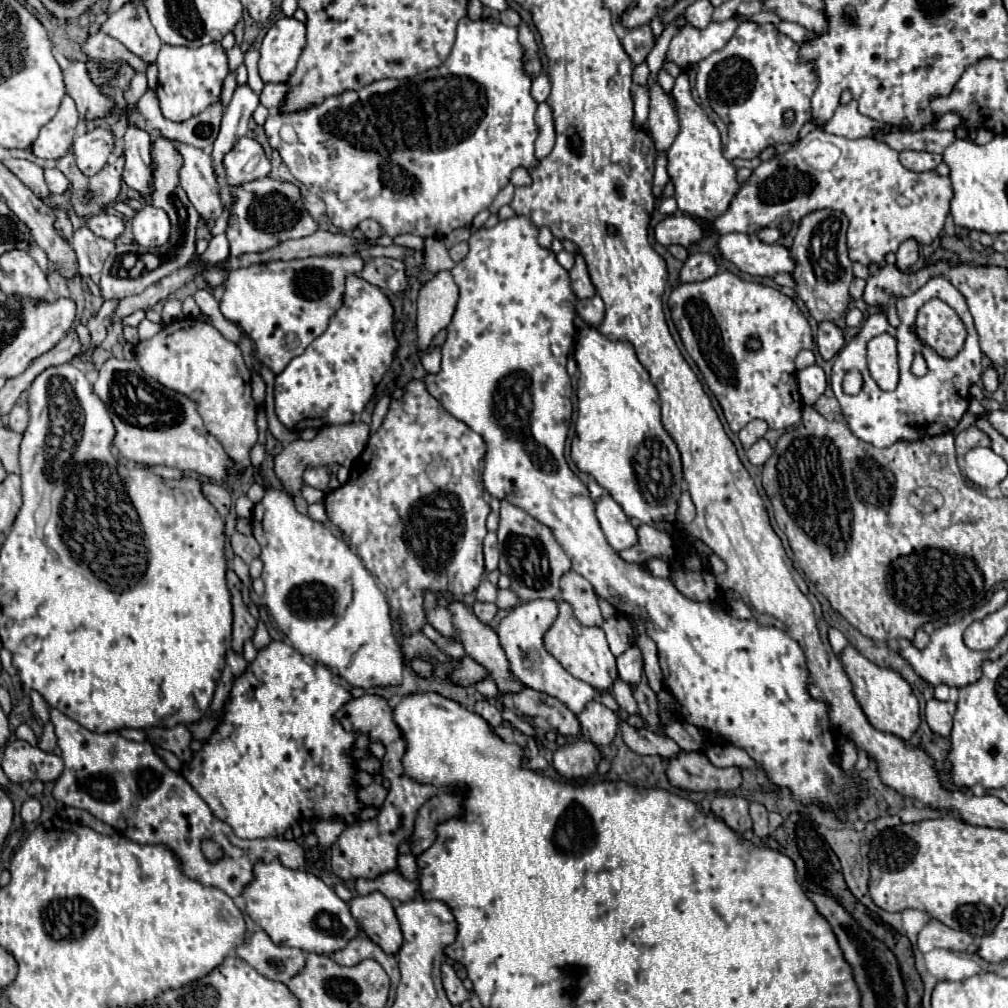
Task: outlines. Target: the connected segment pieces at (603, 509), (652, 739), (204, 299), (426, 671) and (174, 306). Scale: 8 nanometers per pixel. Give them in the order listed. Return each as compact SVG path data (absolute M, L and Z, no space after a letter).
M603 493L595 503L595 515L607 537L607 543L615 551L631 549L637 545L635 527L631 525L629 517L623 513L623 509L615 503L615 499L609 493Z
M619 719L619 729L623 731L623 741L627 743L627 747L639 755L661 755L663 759L671 759L679 753L679 745L673 739L655 735L645 727L631 727L627 719Z
M199 289L199 291L193 295L193 299L195 299L195 303L199 305L201 313L207 315L209 321L211 321L215 327L221 329L221 323L225 321L225 317L221 315L221 311L219 311L219 303L213 299L211 291L207 291L207 289Z
M415 657L415 659L411 659L409 661L409 665L411 665L411 669L419 675L419 677L431 677L433 675L433 671L435 671L435 667L433 667L433 663L431 661L427 661L427 659L421 659L421 657Z
M167 299L167 303L163 305L163 313L161 313L165 325L169 325L175 319L179 319L179 305L181 305L179 299Z

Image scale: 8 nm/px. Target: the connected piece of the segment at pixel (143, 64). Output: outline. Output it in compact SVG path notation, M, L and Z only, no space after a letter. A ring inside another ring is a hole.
M99 31L93 37L87 37L83 41L83 51L91 57L91 59L99 59L99 61L107 61L107 63L127 63L135 73L145 73L147 71L147 61L143 61L139 55L131 53L123 43L119 43L117 39L105 35L103 31Z

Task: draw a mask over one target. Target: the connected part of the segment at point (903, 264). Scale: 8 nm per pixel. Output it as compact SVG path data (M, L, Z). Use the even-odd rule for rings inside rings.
M909 239L909 241L905 241L905 243L899 245L899 251L897 251L897 267L901 271L905 271L909 265L913 265L919 259L919 251L917 249L919 249L919 245L913 239Z

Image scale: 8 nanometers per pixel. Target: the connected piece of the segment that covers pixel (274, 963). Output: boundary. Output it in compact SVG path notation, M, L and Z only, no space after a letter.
M257 931L247 943L239 945L237 955L263 977L285 985L305 967L305 951L275 945L265 931Z

